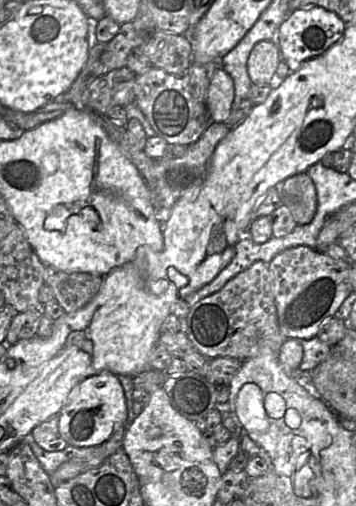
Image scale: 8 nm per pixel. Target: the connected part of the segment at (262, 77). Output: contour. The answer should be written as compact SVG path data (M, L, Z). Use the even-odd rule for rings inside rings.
M271 40L258 42L247 60L247 72L252 84L268 85L281 60L279 47Z

